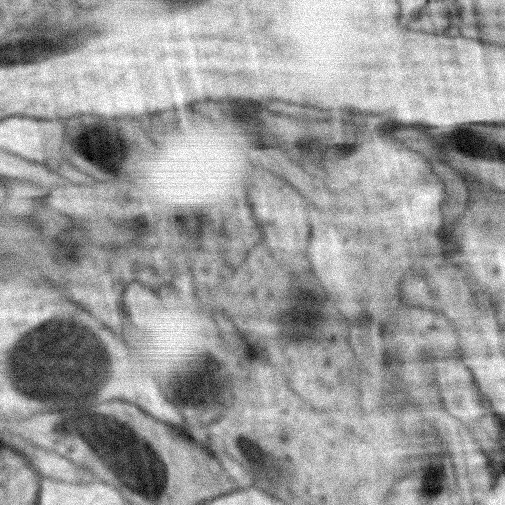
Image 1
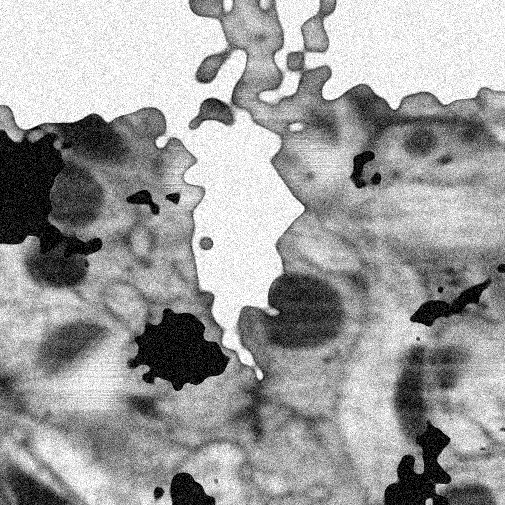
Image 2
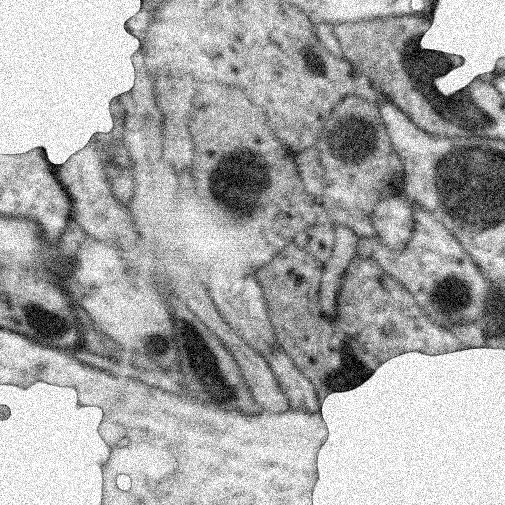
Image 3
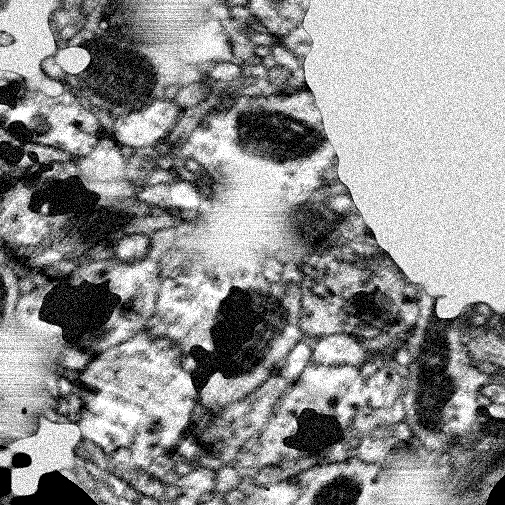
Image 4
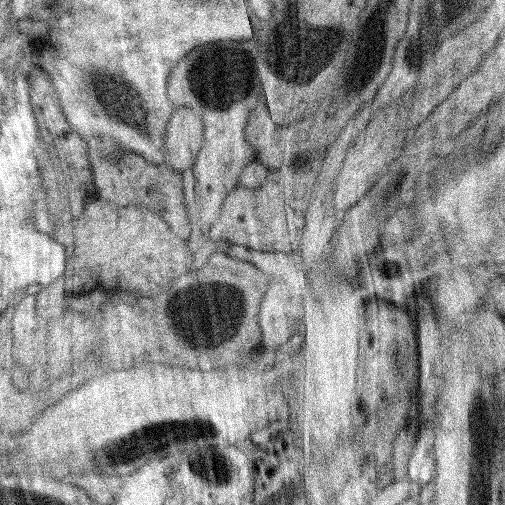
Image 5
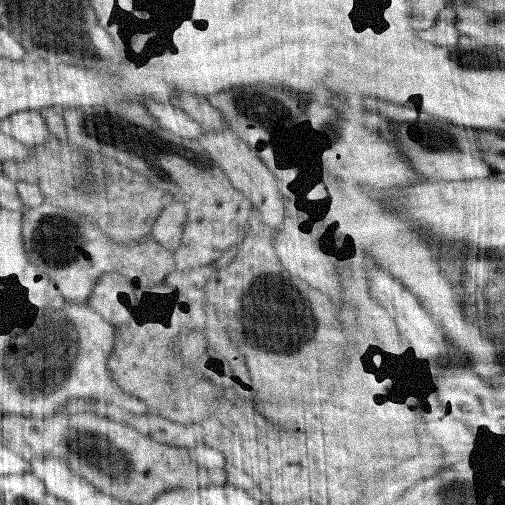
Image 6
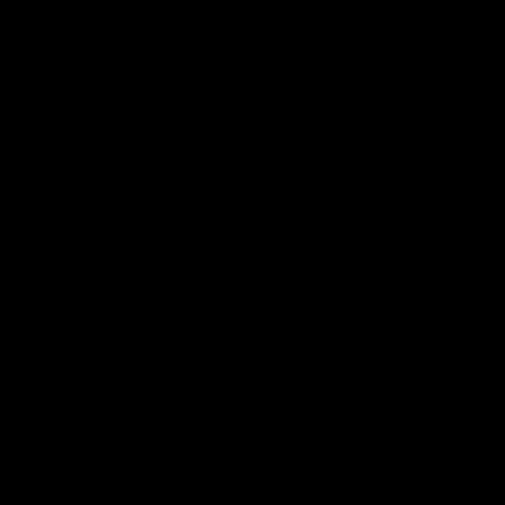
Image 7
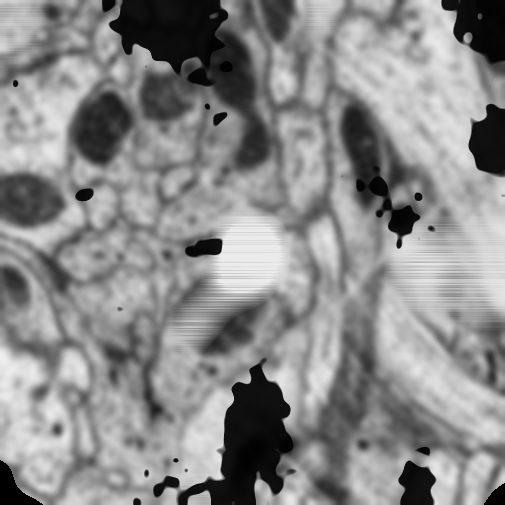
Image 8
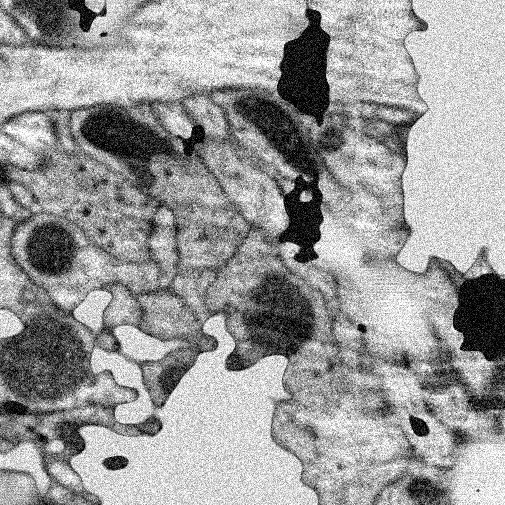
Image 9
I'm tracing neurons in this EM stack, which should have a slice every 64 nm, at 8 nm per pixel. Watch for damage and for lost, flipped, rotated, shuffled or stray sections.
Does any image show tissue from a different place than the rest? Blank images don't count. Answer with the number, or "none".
4

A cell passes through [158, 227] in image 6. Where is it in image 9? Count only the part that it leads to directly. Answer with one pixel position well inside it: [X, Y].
[163, 245]

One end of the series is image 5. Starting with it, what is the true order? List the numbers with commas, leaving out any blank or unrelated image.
5, 2, 8, 6, 9, 3, 1

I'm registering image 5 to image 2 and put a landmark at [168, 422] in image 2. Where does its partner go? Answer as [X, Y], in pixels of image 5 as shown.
[80, 217]

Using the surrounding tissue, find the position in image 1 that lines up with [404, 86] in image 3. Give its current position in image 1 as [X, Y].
[157, 443]

